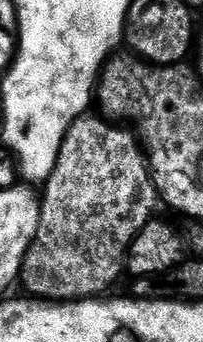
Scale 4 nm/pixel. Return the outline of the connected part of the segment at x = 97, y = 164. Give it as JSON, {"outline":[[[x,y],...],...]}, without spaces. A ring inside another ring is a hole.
{"outline":[[[86,112],[71,124],[67,136],[61,145],[59,160],[55,164],[53,174],[48,182],[44,183],[43,197],[41,198],[41,219],[37,234],[33,238],[33,243],[25,254],[25,265],[21,267],[20,281],[25,282],[25,286],[30,295],[36,296],[41,300],[51,302],[75,302],[87,298],[101,298],[117,281],[121,278],[121,273],[127,270],[127,259],[134,249],[134,242],[138,235],[145,230],[149,222],[154,221],[157,210],[157,201],[160,203],[163,198],[162,191],[159,189],[159,182],[153,179],[153,174],[149,171],[149,162],[145,159],[145,154],[141,151],[141,146],[137,143],[137,138],[129,130],[124,130],[121,126],[116,126],[113,122],[108,122],[105,118],[96,118],[93,112]]]}

